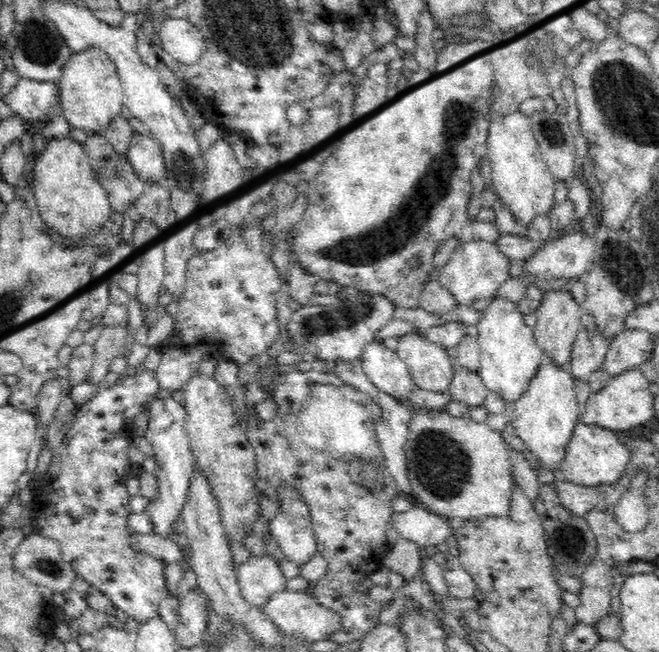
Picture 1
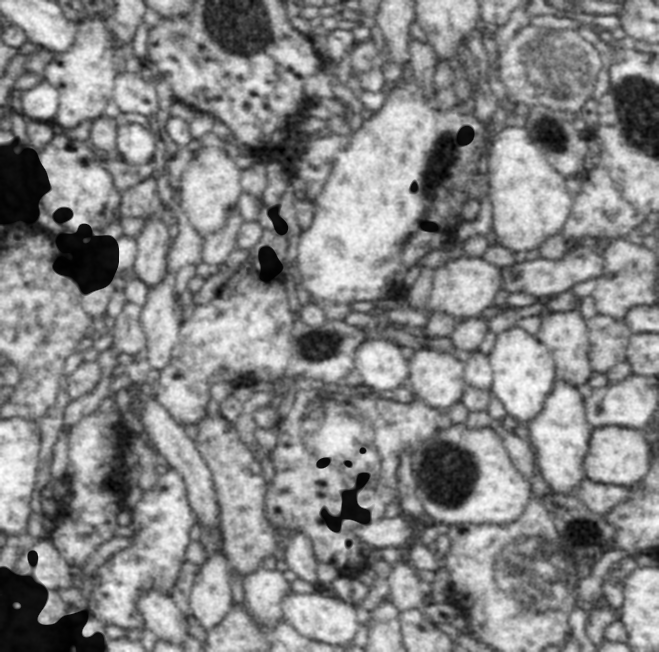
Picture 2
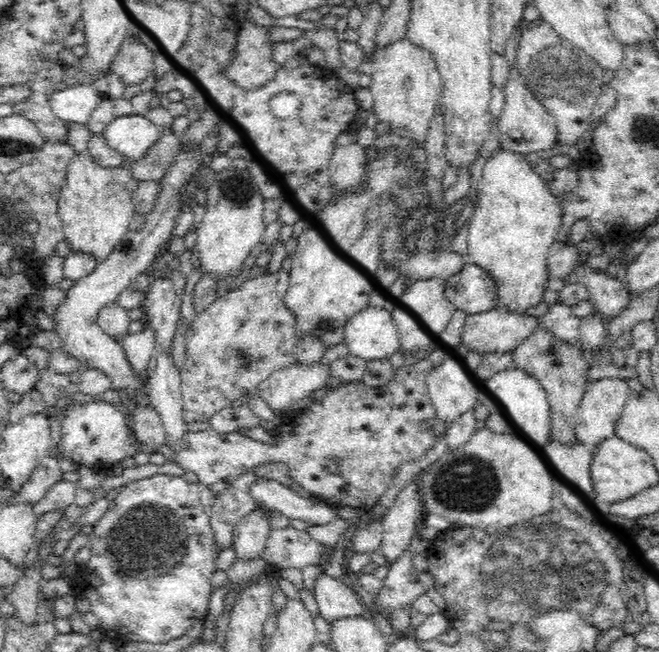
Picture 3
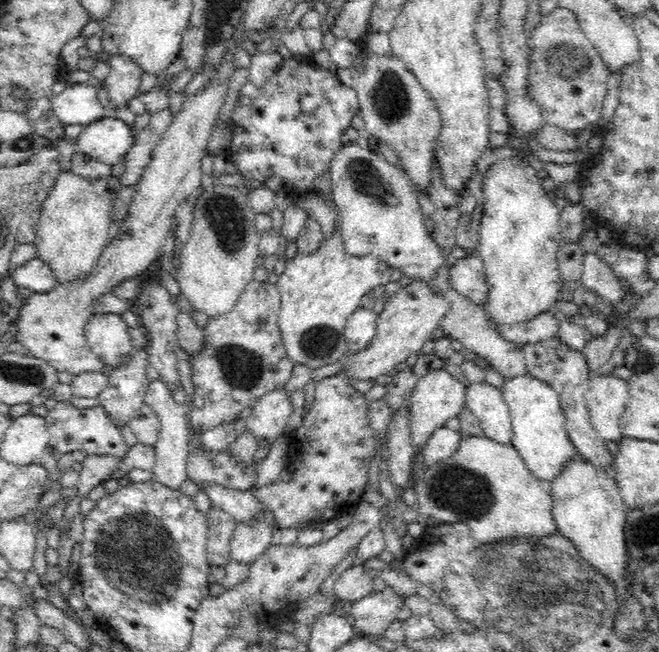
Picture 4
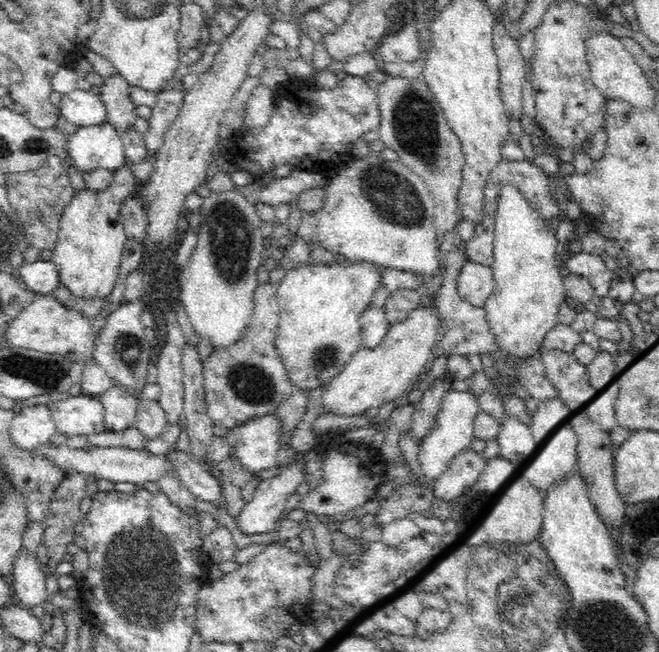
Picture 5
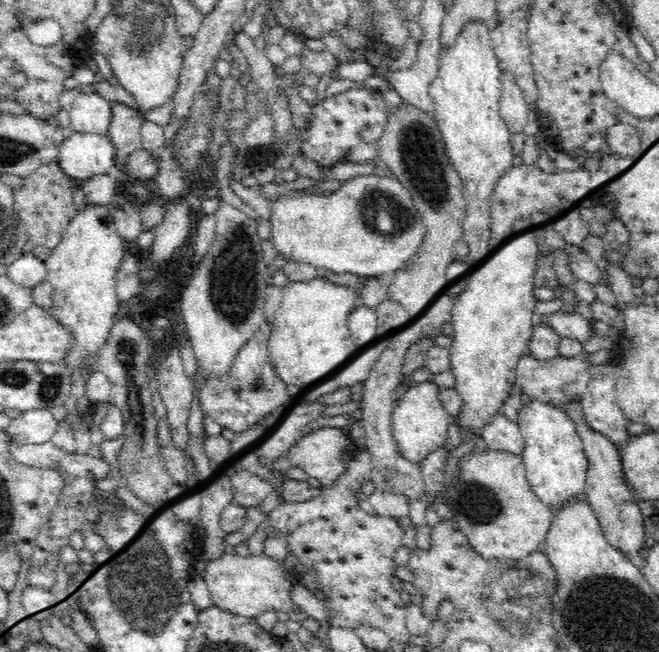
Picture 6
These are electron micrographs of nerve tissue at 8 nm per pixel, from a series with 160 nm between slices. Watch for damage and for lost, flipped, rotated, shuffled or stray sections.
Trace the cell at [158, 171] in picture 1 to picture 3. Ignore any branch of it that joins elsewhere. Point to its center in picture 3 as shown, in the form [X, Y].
[132, 134]

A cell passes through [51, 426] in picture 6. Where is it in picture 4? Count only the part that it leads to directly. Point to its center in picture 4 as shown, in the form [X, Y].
[26, 439]

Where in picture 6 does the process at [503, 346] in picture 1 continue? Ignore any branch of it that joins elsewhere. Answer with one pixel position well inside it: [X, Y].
[554, 456]

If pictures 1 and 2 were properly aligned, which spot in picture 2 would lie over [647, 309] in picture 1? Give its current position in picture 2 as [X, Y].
[656, 313]

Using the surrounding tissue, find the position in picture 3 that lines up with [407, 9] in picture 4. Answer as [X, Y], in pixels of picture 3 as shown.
[427, 10]

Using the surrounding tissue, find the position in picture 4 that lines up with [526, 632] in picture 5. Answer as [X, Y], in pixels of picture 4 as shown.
[550, 637]

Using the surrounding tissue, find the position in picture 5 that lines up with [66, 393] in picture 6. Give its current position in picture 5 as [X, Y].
[66, 383]

